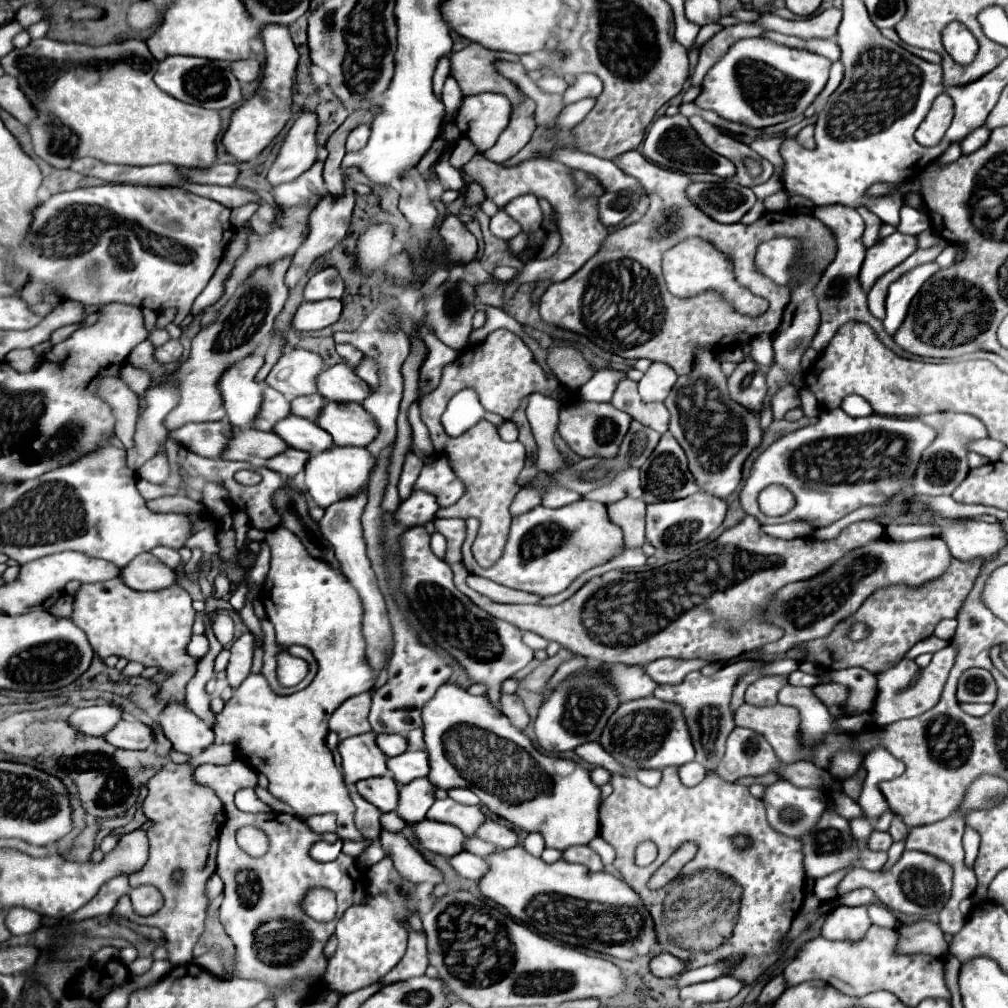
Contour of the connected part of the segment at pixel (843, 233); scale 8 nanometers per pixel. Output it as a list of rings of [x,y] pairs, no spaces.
[[[831,204],[831,206],[823,206],[821,208],[821,214],[815,214],[823,224],[827,224],[831,228],[831,232],[835,234],[837,238],[837,256],[835,260],[829,264],[829,268],[823,272],[821,280],[817,282],[815,286],[815,296],[817,296],[817,302],[819,302],[819,312],[821,312],[821,324],[812,340],[811,347],[815,349],[818,354],[821,354],[827,348],[827,344],[831,342],[831,338],[835,336],[835,332],[847,324],[847,322],[863,322],[863,324],[869,324],[873,328],[873,332],[879,336],[879,340],[889,348],[893,350],[897,356],[903,356],[903,358],[911,358],[907,352],[903,352],[889,334],[885,334],[883,330],[883,322],[873,318],[871,312],[867,310],[867,296],[863,294],[863,290],[859,288],[859,270],[861,270],[861,264],[863,264],[863,258],[865,258],[865,244],[863,244],[863,218],[859,216],[859,212],[855,208],[849,208],[849,206],[843,206],[843,204]]]

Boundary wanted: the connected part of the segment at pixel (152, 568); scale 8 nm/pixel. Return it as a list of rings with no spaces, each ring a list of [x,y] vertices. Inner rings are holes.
[[[139,554],[121,570],[121,578],[133,590],[163,590],[177,584],[177,570],[163,566],[151,554]]]

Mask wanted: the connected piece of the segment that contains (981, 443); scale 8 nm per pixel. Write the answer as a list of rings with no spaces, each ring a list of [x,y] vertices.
[[[981,438],[981,440],[971,440],[969,442],[969,452],[977,452],[981,456],[987,456],[989,460],[997,462],[1001,450],[1005,448],[1005,444],[993,440],[993,438]]]

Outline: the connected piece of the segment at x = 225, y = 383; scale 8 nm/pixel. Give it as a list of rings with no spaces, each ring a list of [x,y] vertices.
[[[255,352],[235,364],[229,364],[223,370],[223,376],[219,376],[219,392],[223,396],[227,420],[233,426],[253,426],[263,392],[263,386],[255,382],[255,374],[263,362],[265,356]]]

